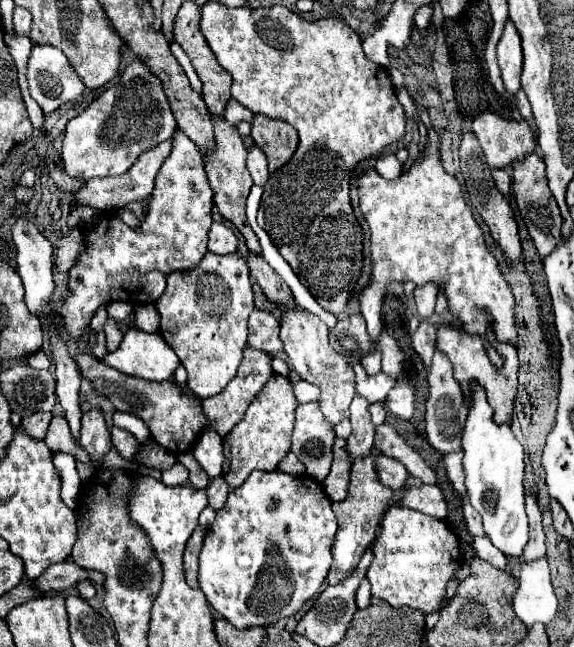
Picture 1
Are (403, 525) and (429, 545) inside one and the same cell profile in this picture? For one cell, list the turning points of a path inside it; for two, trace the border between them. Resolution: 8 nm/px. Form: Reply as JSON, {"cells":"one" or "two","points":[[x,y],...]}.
{"cells":"one","points":[[415,534]]}

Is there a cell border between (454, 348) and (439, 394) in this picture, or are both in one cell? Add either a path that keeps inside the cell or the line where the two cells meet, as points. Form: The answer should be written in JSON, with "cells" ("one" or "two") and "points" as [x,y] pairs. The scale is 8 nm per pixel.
{"cells":"two","points":[[437,348],[441,349],[450,358],[455,380],[458,381],[458,383],[461,385],[461,388],[463,389],[463,394],[465,396]]}

